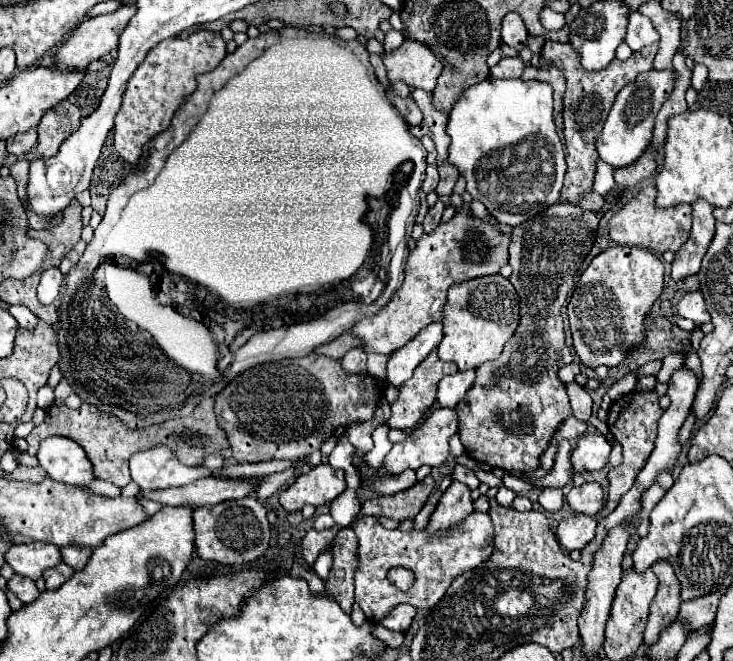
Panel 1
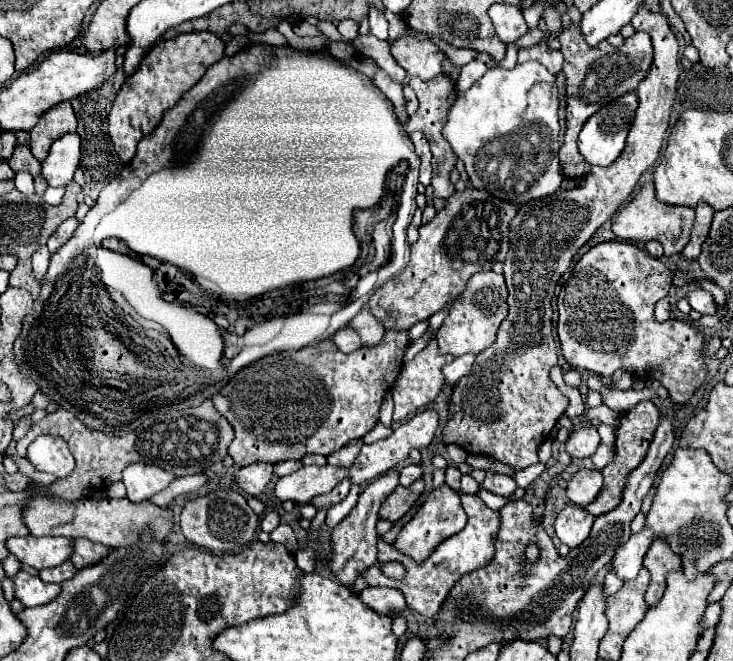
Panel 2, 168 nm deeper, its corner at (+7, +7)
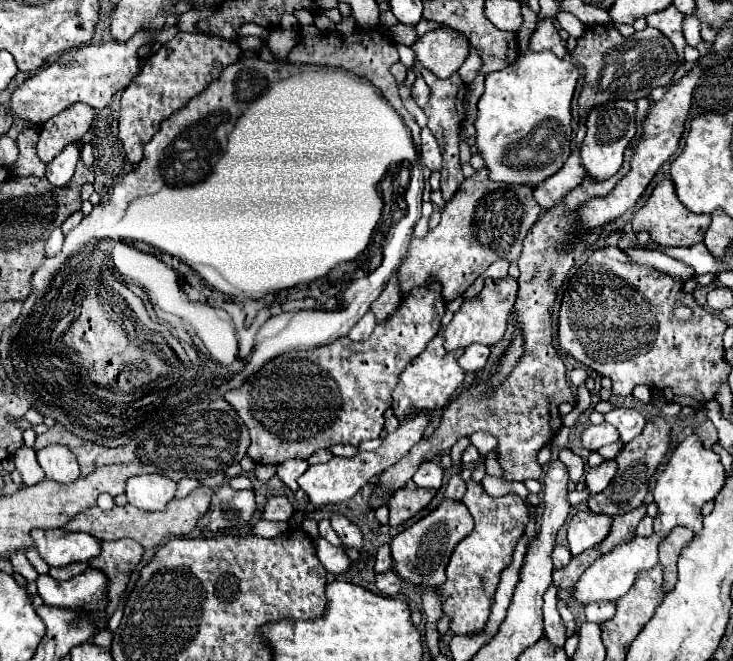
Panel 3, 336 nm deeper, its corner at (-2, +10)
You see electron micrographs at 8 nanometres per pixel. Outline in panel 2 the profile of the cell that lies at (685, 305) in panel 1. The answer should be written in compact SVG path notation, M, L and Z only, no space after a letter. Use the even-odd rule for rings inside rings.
M694 289L692 293L688 293L688 299L690 299L692 309L700 311L702 315L714 315L714 313L716 313L714 297L712 297L708 291L704 291L704 289Z

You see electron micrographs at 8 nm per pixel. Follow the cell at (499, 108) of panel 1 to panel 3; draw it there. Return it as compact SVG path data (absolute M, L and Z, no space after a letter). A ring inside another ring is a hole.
M527 24L519 32L521 56L507 68L491 72L485 78L485 92L477 104L475 146L485 160L489 180L505 184L539 186L549 176L557 174L571 154L571 98L579 80L577 68L569 60L559 60L553 52L527 50Z

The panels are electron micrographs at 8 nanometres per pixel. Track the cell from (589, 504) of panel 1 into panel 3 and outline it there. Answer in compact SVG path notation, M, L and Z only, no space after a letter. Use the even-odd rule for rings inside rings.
M605 460L601 466L595 466L595 468L587 470L587 474L585 474L585 486L591 492L591 496L603 492L609 486L609 482L615 476L615 470L617 470L615 460Z

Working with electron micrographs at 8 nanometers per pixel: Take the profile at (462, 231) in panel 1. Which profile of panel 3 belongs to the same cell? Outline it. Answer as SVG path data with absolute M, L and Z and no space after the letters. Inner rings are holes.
M487 170L475 172L467 178L455 196L441 212L437 228L429 230L425 238L413 238L409 244L409 258L401 264L397 278L401 294L425 286L429 278L441 284L443 302L451 302L465 288L469 288L495 260L515 262L521 256L521 246L535 224L541 206L533 198L533 188L489 182Z

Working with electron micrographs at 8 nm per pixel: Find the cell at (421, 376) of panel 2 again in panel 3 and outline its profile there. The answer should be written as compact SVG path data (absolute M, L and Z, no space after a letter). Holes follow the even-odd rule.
M439 332L427 348L405 368L405 372L399 378L397 388L393 390L393 410L397 418L407 418L417 412L431 412L443 408L453 394L459 390L459 386L465 380L465 372L459 368L457 360L463 354L463 350L447 352L443 348L443 334Z

